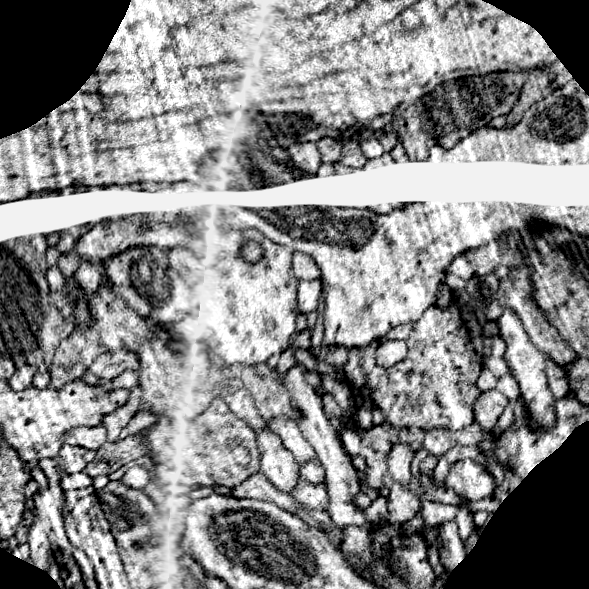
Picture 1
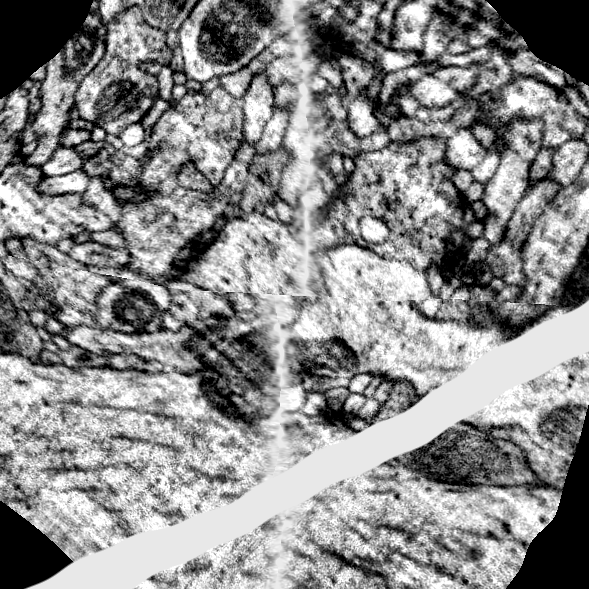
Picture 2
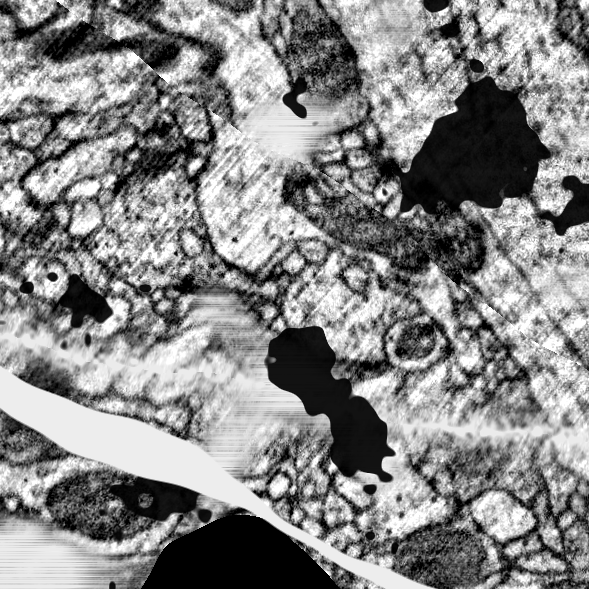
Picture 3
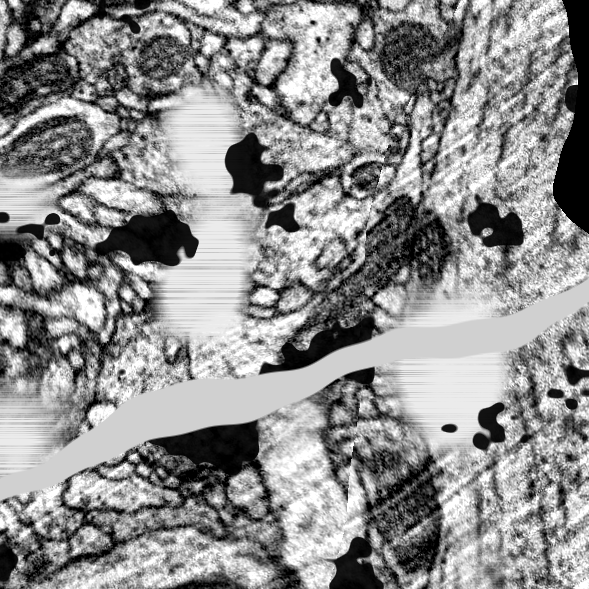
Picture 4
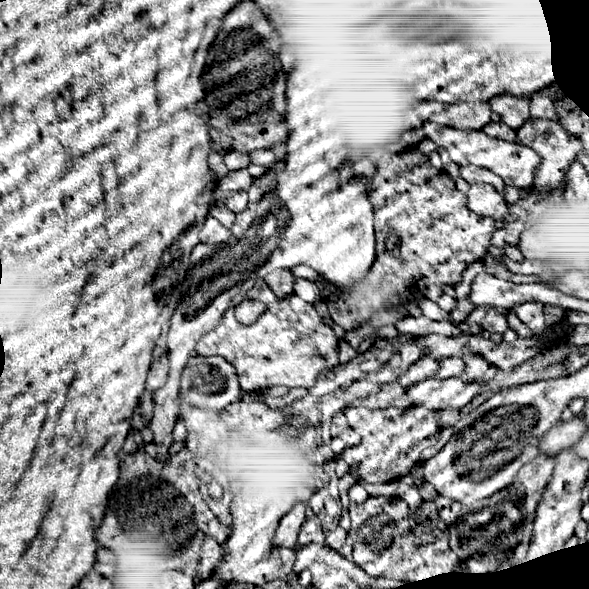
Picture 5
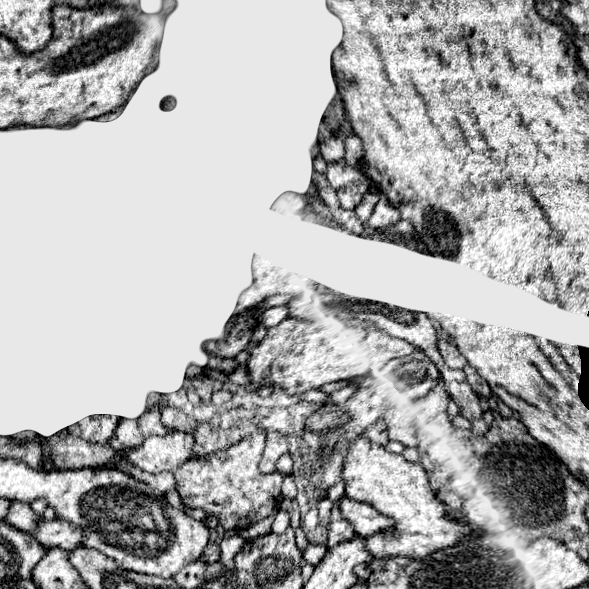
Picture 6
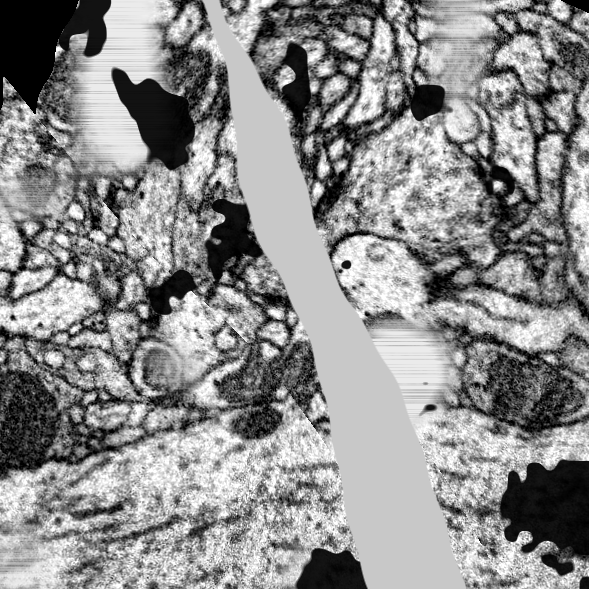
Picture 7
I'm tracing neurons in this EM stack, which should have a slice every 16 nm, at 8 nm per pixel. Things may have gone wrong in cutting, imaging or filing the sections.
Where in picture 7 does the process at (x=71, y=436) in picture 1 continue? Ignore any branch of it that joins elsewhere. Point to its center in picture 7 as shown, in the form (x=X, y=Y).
(x=25, y=281)

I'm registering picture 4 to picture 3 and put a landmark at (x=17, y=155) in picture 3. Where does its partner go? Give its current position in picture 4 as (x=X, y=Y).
(x=68, y=525)

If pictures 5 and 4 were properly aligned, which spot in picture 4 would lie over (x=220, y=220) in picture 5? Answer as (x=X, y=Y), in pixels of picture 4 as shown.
(x=386, y=315)

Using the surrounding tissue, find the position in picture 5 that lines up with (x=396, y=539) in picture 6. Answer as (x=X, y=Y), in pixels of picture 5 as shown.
(x=272, y=561)

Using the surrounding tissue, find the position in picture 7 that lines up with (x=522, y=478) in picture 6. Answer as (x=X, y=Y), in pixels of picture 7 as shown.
(x=24, y=416)

